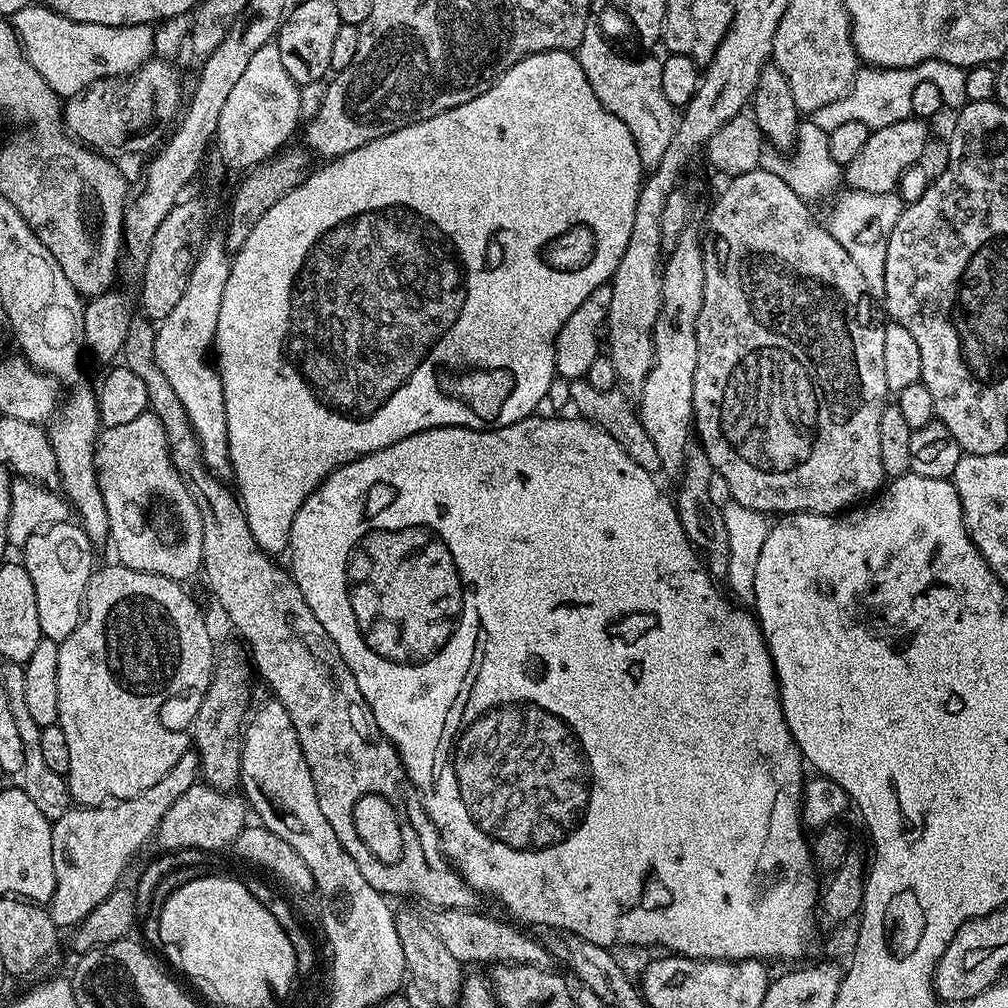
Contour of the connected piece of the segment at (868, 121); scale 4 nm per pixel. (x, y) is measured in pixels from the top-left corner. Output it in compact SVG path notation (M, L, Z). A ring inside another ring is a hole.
M916 64L912 68L874 68L861 66L856 69L854 82L848 88L847 94L822 106L822 110L814 110L810 119L814 126L830 133L838 130L842 122L862 122L870 130L890 126L894 122L913 119L910 105L912 104L913 91L918 86L925 70L923 64Z

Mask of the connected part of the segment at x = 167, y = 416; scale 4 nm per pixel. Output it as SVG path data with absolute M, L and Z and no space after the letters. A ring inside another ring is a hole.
M133 319L130 330L126 334L123 363L142 382L146 382L148 403L150 410L162 422L168 439L168 449L172 455L174 466L186 482L190 494L200 511L202 518L202 576L208 579L208 588L216 595L222 611L228 615L228 620L240 631L242 639L248 643L247 651L250 653L251 663L264 675L266 683L272 687L271 695L290 714L290 722L298 734L298 742L302 746L302 754L310 766L310 774L314 782L314 790L318 794L318 806L322 814L330 822L334 834L338 834L338 842L342 842L342 850L354 858L358 870L366 877L366 882L374 886L374 890L384 893L385 897L412 896L428 902L437 909L473 909L477 904L478 894L461 878L460 873L452 867L443 848L440 847L440 835L434 822L424 811L424 802L416 785L408 782L403 789L400 785L408 780L408 771L396 753L396 747L385 736L380 735L378 722L374 722L374 714L362 698L362 690L358 690L358 682L354 674L346 666L342 654L338 654L338 646L322 630L322 622L314 618L314 610L306 606L306 598L302 598L302 590L298 590L296 581L287 571L284 572L276 565L277 561L266 552L261 552L254 542L254 534L250 534L250 526L244 517L244 510L240 506L237 493L227 483L221 482L212 475L212 471L204 464L200 453L200 443L194 434L192 424L188 421L186 410L182 402L178 402L178 394L174 394L170 382L166 382L166 374L156 365L154 342L156 341L156 328L147 319ZM352 780L356 780L356 792L364 792L364 788L384 788L385 792L392 792L388 800L395 805L400 817L401 842L403 855L395 864L380 863L367 848L365 842L355 830L354 818L348 820L348 792L352 792Z

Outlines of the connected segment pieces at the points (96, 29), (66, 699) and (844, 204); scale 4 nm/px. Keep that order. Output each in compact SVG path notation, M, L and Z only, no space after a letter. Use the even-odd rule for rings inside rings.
M37 6L23 8L11 16L10 23L16 35L20 37L20 44L24 47L24 57L46 78L50 90L54 90L61 98L71 98L89 88L94 82L109 78L123 78L137 72L145 62L153 59L155 46L154 28L151 24L135 24L134 26L102 26L101 24L87 24L74 22L65 16L59 16L53 8Z
M112 562L109 568L97 567L88 580L88 589L84 591L84 611L80 625L70 634L70 638L59 641L58 650L58 718L56 723L60 725L62 734L66 734L66 743L70 749L70 770L66 777L68 789L73 801L77 805L86 808L98 808L109 802L129 800L154 786L154 782L162 782L170 769L182 758L184 752L189 751L189 728L192 722L193 709L198 701L204 697L206 690L212 684L212 670L216 667L218 659L217 649L212 649L212 632L200 613L200 608L188 597L188 592L183 583L171 580L158 574L130 570L125 564ZM176 696L180 696L180 704L184 709L177 720L167 724L164 721L164 712L168 712L175 702Z
M845 191L845 196L832 208L832 237L850 254L854 266L865 274L879 269L886 246L890 246L890 234L898 226L898 218L903 214L906 204L896 192L874 194L873 192Z

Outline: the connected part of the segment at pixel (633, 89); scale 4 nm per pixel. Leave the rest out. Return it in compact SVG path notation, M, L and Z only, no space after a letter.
M596 22L586 26L586 34L582 34L582 42L574 50L576 61L582 66L582 74L586 74L586 82L590 82L590 90L598 98L614 118L622 118L626 122L626 130L634 138L634 146L638 146L638 158L645 169L656 168L662 162L662 154L666 154L666 146L670 146L670 138L674 138L677 109L666 102L666 94L662 94L662 66L657 57L644 56L641 60L631 60L612 49L612 44L600 33Z

